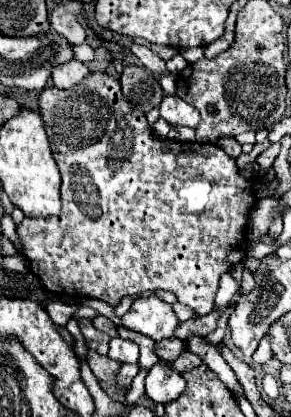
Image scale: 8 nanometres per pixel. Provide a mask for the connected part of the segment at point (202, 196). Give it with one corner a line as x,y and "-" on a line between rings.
90,73
86,79
82,79
76,87
72,89
58,89
58,87
46,87
40,97
38,97
38,113
44,119
44,129
50,141
52,155
58,163
58,169
62,173
62,213
58,217
48,217
48,219
24,219
22,225
16,227
20,241
24,245
24,257
30,261
30,271
42,281
42,285
56,295
68,295
68,297
90,297
90,299
100,299
106,301
108,305
116,307
122,297
136,297
142,295
144,291
152,289
162,289
170,291
178,297
180,303
188,305
190,309
196,311
196,317
208,315
214,307
214,295
218,289
220,275
230,271
232,265
240,263
240,259
246,255
246,217
254,205
254,195
250,189
250,181
244,179
236,167
236,161
228,157
218,145
212,143
182,143
182,141
170,141
170,139
160,139
152,135
152,127
148,125
146,117
142,111
134,109
122,95
120,83
116,77
108,73

